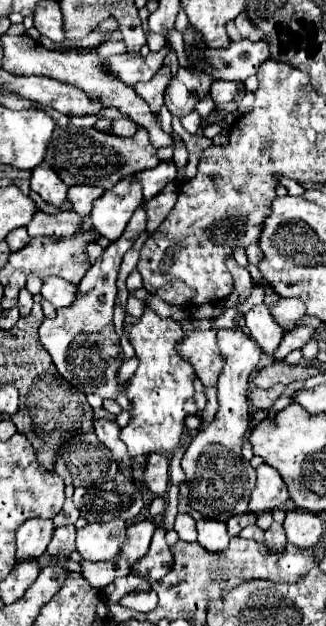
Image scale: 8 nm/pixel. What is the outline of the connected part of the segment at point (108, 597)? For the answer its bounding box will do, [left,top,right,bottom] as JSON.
[101,574,151,604]

